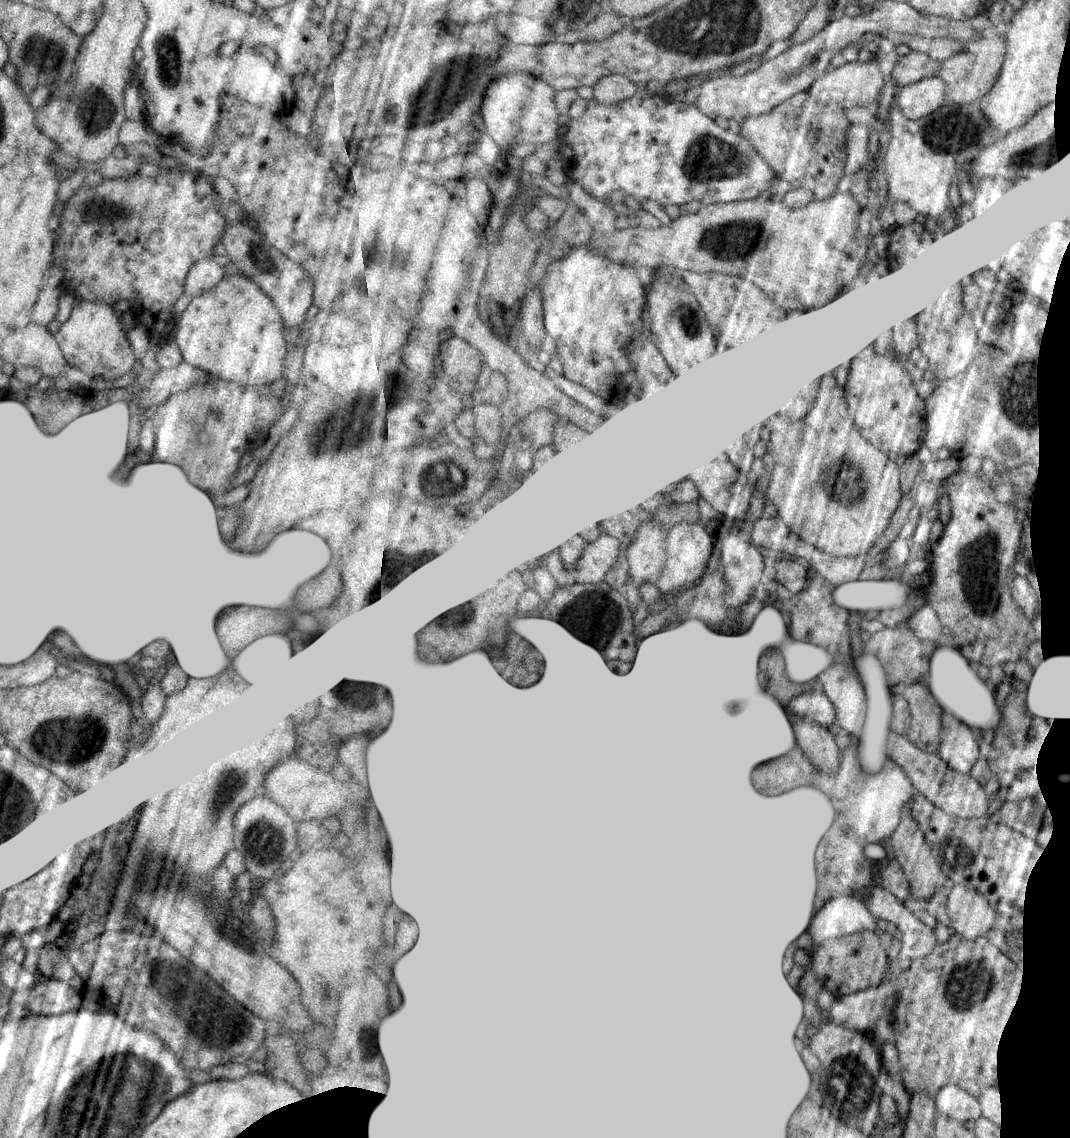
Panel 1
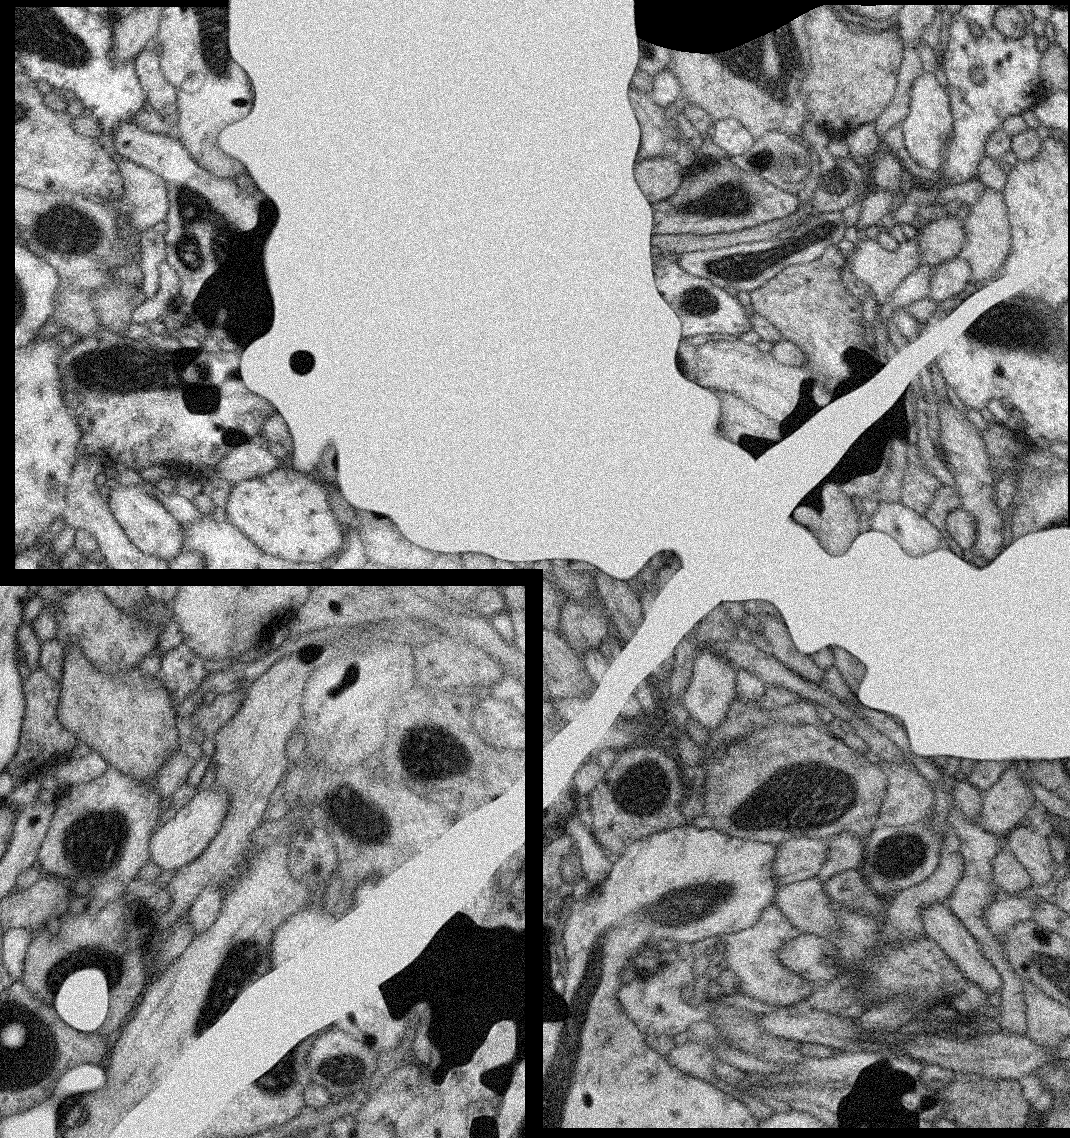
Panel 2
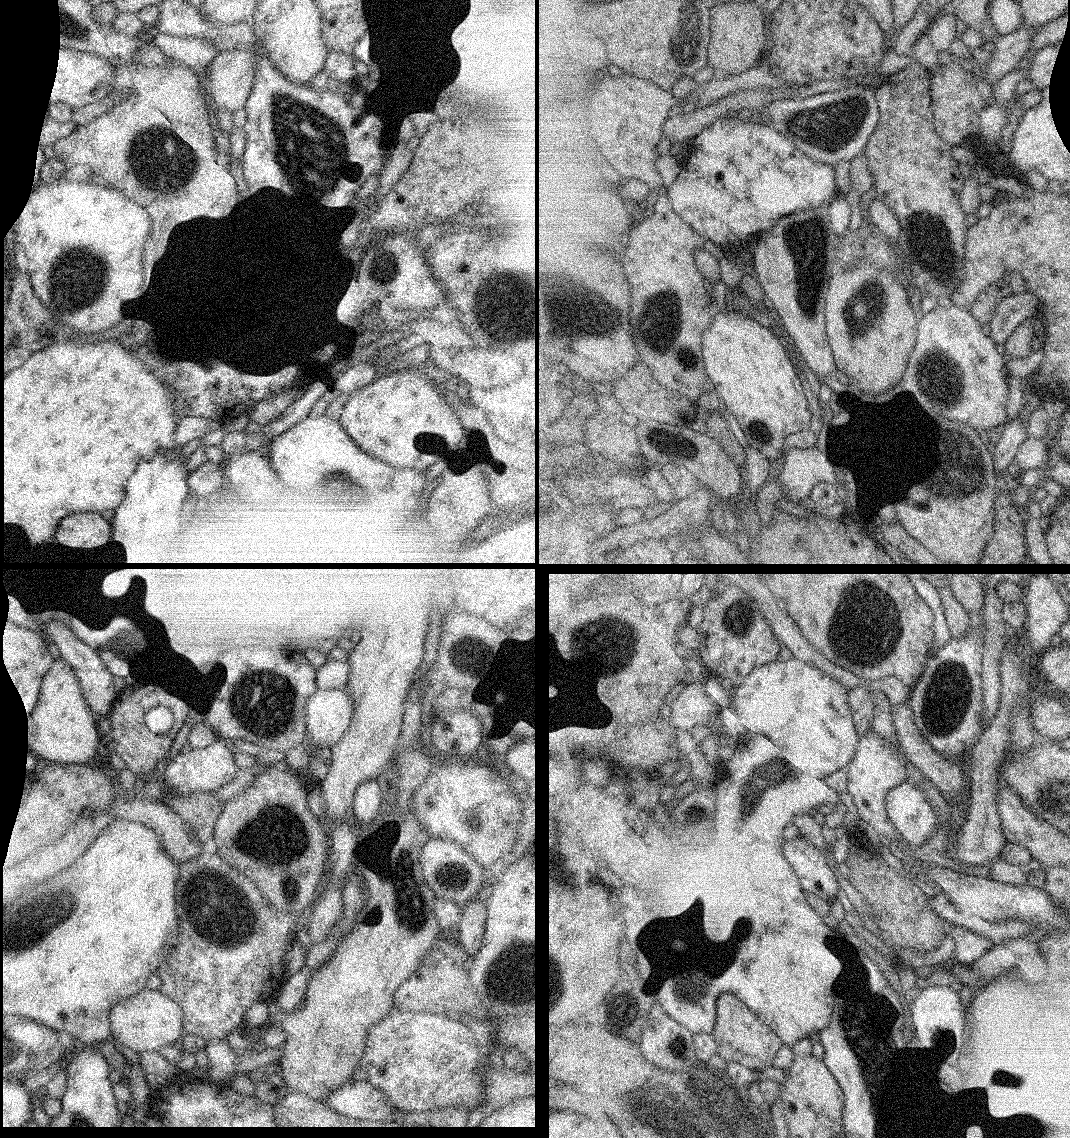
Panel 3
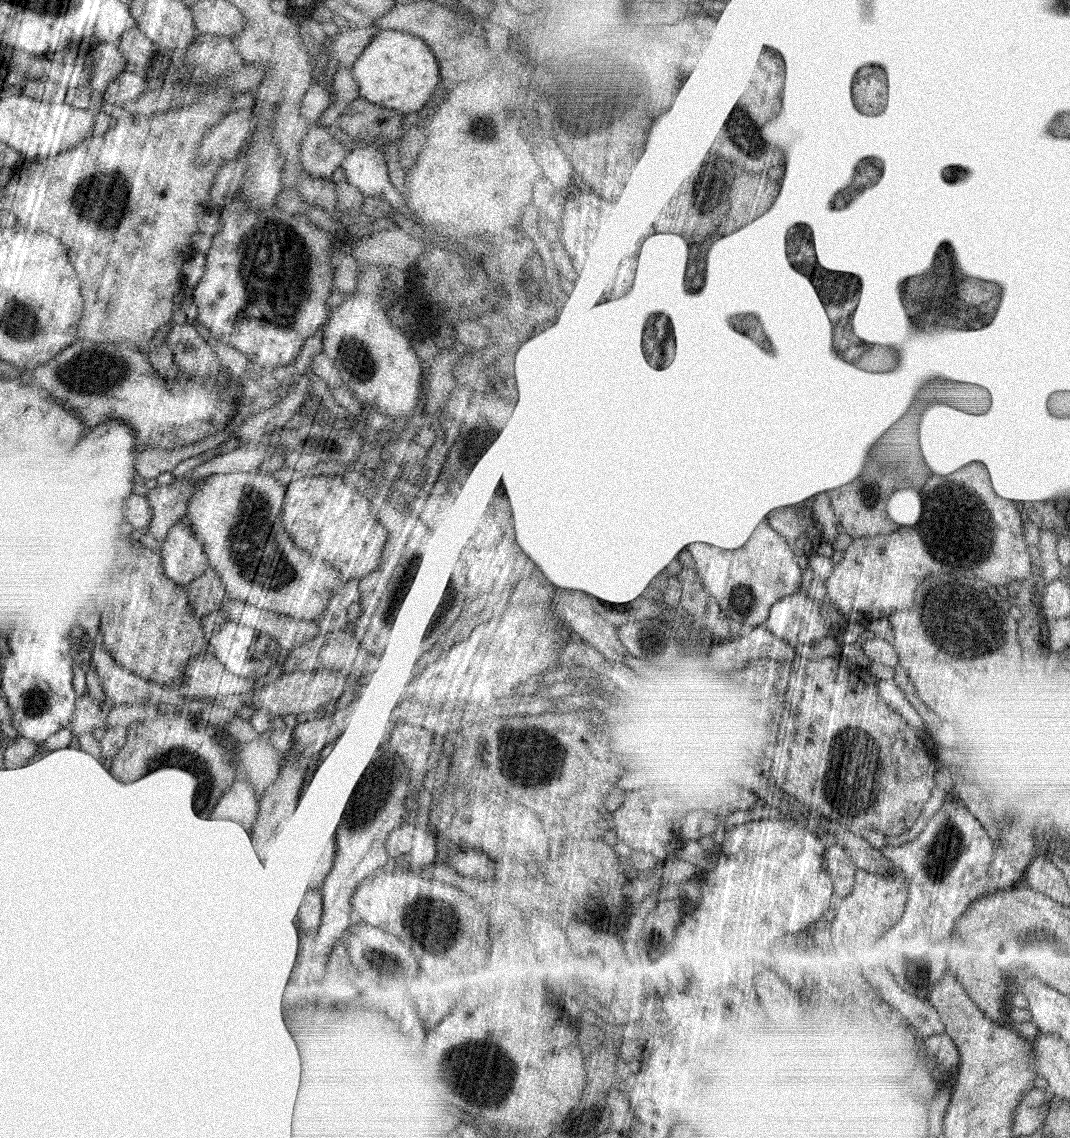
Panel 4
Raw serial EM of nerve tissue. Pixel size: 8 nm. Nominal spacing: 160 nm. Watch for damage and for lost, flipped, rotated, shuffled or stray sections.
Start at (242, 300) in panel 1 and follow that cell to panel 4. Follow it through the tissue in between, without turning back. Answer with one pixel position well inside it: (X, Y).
(328, 520)

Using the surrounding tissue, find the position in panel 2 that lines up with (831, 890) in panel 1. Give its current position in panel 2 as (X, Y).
(953, 1026)

